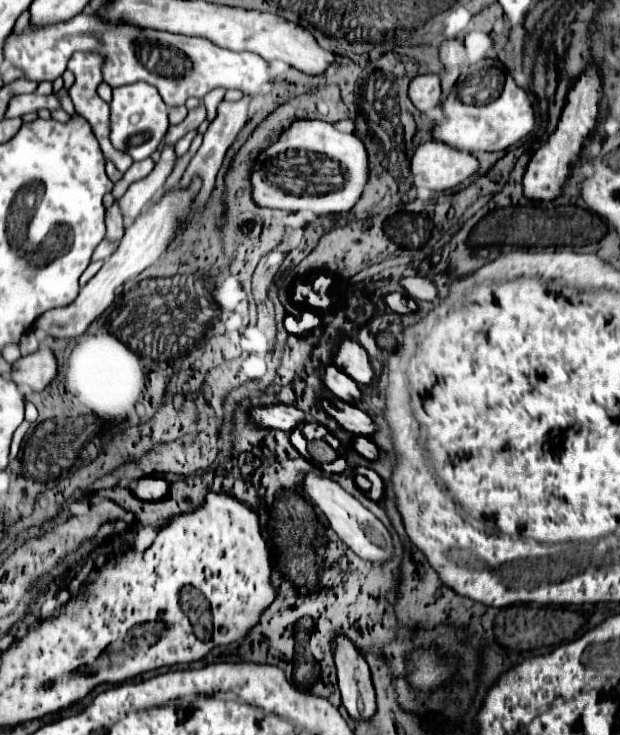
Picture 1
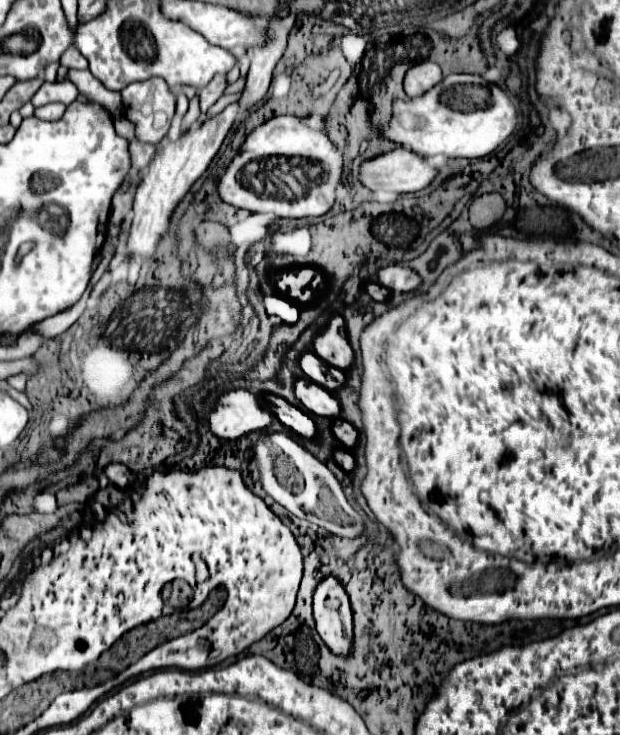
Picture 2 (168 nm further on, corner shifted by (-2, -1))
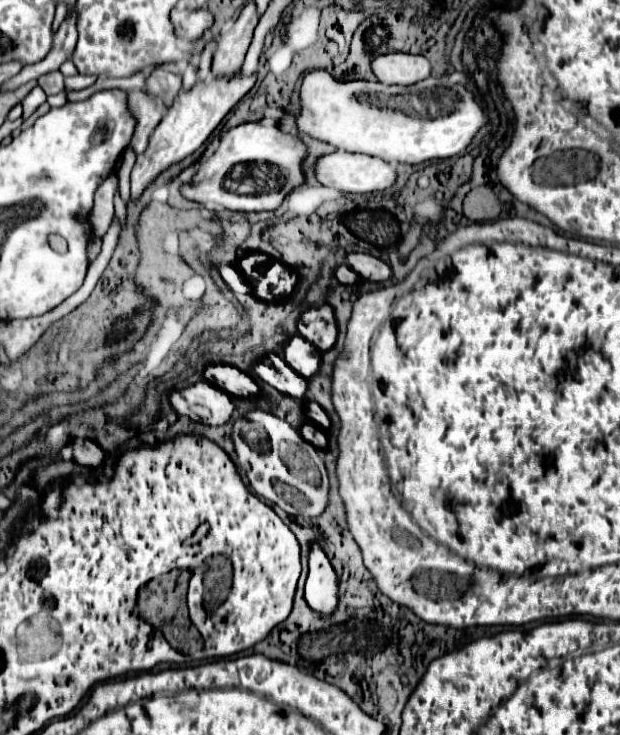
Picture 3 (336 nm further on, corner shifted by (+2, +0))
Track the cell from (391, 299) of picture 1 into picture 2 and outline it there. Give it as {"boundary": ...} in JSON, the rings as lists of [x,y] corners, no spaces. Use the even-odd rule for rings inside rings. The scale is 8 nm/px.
{"boundary":[[[367,283],[367,285],[365,285],[365,291],[367,291],[369,297],[375,299],[375,301],[387,301],[387,297],[389,297],[389,291],[387,291],[385,287],[381,287],[379,283]]]}

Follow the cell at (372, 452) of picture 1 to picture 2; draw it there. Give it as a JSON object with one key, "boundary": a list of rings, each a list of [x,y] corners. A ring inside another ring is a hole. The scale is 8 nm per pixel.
{"boundary":[[[341,417],[333,419],[333,433],[335,433],[335,437],[337,437],[345,447],[355,447],[355,443],[357,443],[357,431],[355,431],[355,427],[353,427],[351,423],[347,423],[345,419],[341,419]]]}

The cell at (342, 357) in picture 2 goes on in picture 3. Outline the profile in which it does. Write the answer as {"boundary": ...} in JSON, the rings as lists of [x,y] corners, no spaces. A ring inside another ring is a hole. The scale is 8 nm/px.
{"boundary":[[[323,304],[321,308],[311,308],[305,314],[301,314],[297,324],[299,334],[311,342],[319,352],[327,352],[337,342],[337,320],[333,314],[333,308],[329,304]]]}

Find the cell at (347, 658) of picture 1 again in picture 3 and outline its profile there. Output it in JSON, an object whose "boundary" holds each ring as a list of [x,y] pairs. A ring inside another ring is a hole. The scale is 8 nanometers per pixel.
{"boundary":[[[313,546],[309,554],[309,576],[305,582],[305,600],[309,608],[321,618],[331,616],[339,606],[337,574],[319,546]]]}

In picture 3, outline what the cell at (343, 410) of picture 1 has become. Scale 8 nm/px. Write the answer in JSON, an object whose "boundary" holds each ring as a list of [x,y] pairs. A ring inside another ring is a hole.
{"boundary":[[[269,354],[265,356],[259,364],[255,364],[255,374],[271,384],[273,388],[277,388],[279,392],[297,398],[297,400],[305,400],[309,384],[307,380],[303,380],[303,376],[299,376],[281,356],[277,354]]]}

